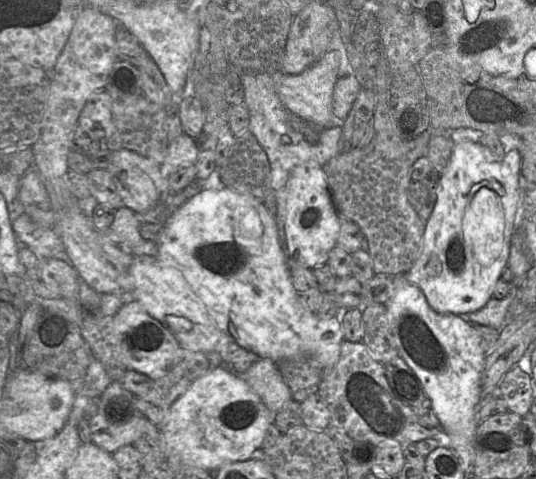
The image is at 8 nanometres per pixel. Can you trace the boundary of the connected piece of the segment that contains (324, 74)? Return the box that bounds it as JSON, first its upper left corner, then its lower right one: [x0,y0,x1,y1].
[275,49,341,127]

